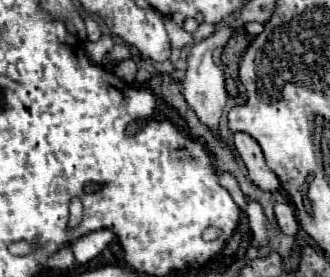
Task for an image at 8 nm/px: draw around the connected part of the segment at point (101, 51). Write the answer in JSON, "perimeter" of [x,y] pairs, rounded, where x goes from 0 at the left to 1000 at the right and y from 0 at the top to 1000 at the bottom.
{"perimeter":[[[315,123],[297,152],[267,152],[267,144],[255,152],[255,181],[261,181],[261,195],[267,195],[273,217],[291,224],[291,231],[309,231],[315,195],[321,195],[339,166],[345,166],[345,137],[327,130],[327,123]]]}

